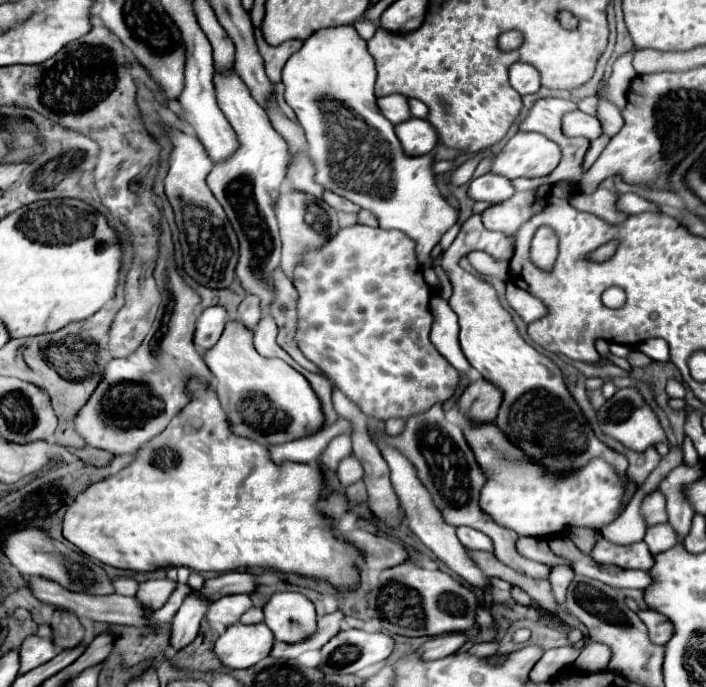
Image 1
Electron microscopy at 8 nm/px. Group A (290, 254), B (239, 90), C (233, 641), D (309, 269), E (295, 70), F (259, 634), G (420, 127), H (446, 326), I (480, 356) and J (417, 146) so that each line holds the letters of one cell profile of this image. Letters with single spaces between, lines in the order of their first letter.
A
B
C F
D
E
G J
H
I

